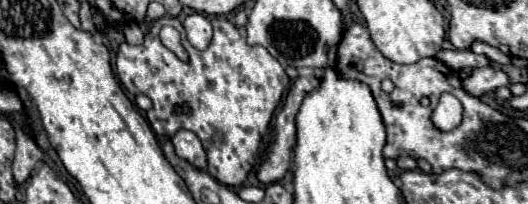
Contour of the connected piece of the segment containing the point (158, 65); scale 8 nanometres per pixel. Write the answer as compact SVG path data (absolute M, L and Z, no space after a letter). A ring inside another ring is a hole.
M159 18L159 20L151 22L151 28L141 46L131 46L127 42L119 46L115 61L118 80L131 94L147 94L151 98L153 108L147 112L147 120L157 136L167 138L167 136L173 136L181 128L195 132L207 152L209 174L213 178L217 178L221 184L243 186L249 172L255 168L255 164L259 160L261 140L269 132L269 122L273 118L273 112L282 101L291 80L285 74L283 66L277 62L277 58L273 58L263 46L250 46L246 41L246 28L237 28L227 18L213 18L215 32L213 32L213 40L205 52L191 48L187 39L186 42L183 42L189 55L188 62L181 61L161 44L159 30L165 24L177 28L179 32L182 31L182 37L186 38L183 24L177 18ZM181 106L187 106L189 112L175 112Z

